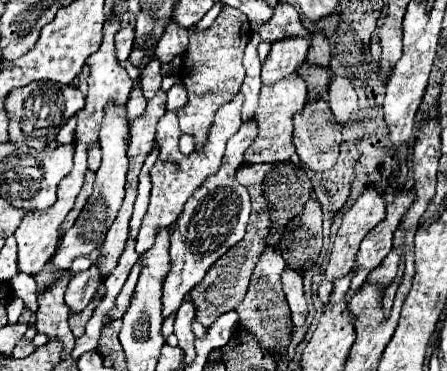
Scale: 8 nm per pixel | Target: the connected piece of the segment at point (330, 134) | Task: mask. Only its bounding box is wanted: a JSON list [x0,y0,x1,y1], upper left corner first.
[294,99,342,173]

